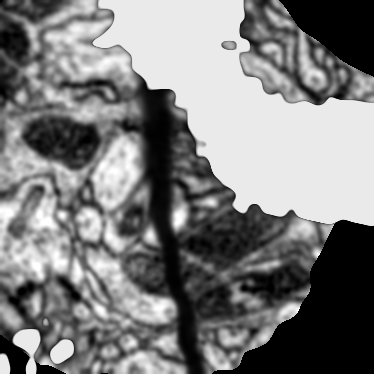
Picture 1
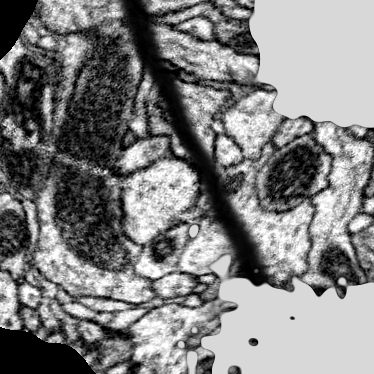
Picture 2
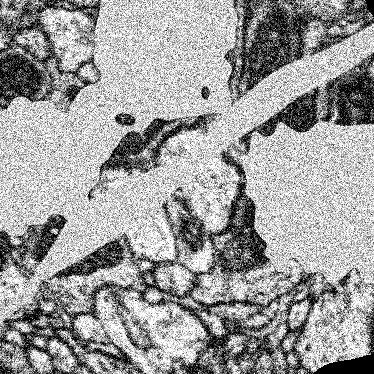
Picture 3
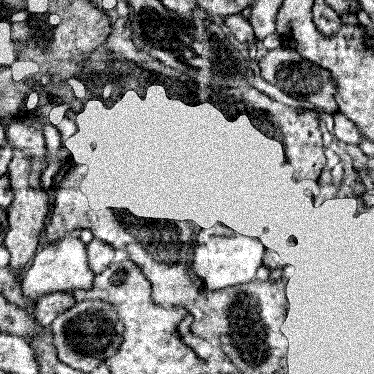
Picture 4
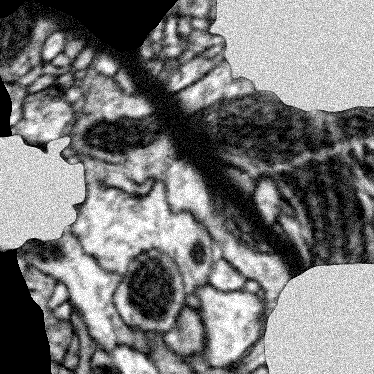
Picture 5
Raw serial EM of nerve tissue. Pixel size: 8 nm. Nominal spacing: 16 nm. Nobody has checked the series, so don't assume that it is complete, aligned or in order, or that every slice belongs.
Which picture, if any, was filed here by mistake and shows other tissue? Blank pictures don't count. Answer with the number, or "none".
none

